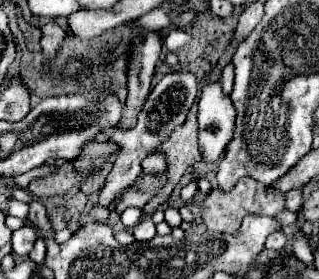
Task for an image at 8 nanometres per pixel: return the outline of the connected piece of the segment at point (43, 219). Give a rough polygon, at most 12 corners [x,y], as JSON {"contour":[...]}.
{"contour":[[38,200],[28,202],[28,219],[48,236],[46,208]]}

